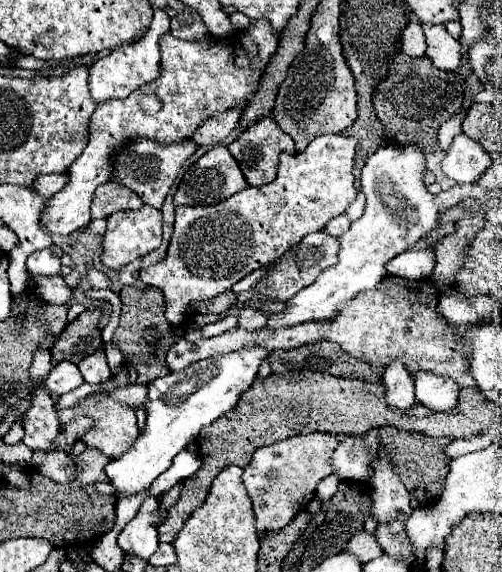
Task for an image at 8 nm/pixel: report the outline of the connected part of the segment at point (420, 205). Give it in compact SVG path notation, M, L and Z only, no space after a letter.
M416 146L380 148L366 160L362 168L366 210L364 216L352 222L350 230L340 236L338 264L326 268L310 286L292 296L282 312L268 314L266 328L280 330L308 320L332 318L348 298L356 296L360 290L374 288L386 276L386 264L394 256L410 250L418 240L436 230L440 226L440 214L466 198L478 200L478 190L462 190L462 186L456 186L456 192L430 194L422 184L424 166L424 154Z

